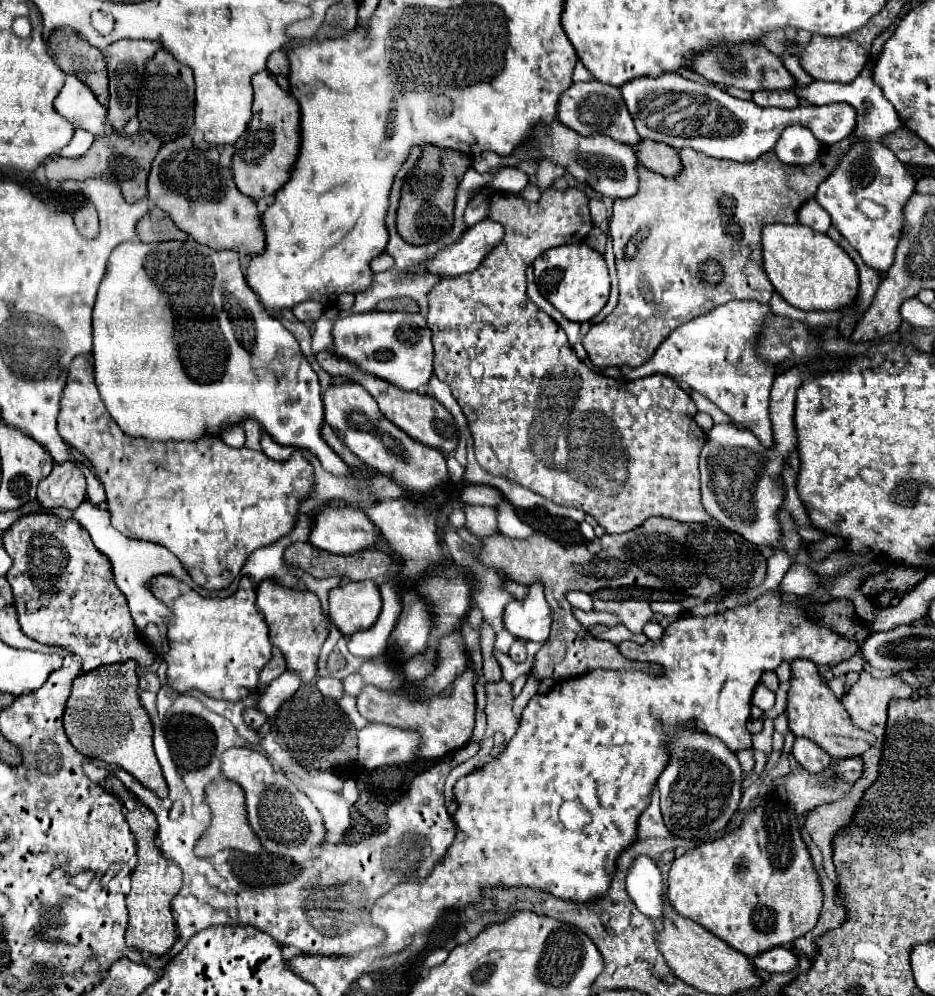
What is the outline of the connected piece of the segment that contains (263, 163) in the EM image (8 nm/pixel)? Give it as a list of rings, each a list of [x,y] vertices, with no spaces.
[[[270,72],[256,74],[254,84],[254,116],[248,130],[234,144],[234,156],[230,172],[238,190],[254,200],[276,194],[292,174],[300,150],[300,104],[292,94],[286,76],[274,76]]]

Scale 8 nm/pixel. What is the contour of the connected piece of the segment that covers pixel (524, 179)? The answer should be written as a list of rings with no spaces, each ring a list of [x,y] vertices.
[[[506,166],[506,168],[500,168],[500,170],[492,176],[492,180],[490,180],[488,186],[494,188],[494,190],[506,190],[506,192],[518,194],[518,192],[522,192],[522,188],[524,188],[526,184],[528,184],[528,176],[526,176],[522,170]]]

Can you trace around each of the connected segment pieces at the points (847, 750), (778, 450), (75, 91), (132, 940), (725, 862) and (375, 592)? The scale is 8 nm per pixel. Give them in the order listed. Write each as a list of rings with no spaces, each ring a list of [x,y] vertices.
[[[794,660],[792,662],[792,686],[788,692],[786,712],[788,712],[788,722],[790,722],[790,730],[794,732],[794,736],[804,736],[804,738],[816,742],[834,760],[862,756],[876,742],[874,734],[858,730],[850,722],[846,708],[840,704],[840,700],[834,696],[834,692],[828,688],[828,684],[818,674],[816,664],[810,660]]]
[[[810,364],[792,366],[776,376],[772,386],[772,426],[774,426],[774,446],[764,448],[750,430],[740,430],[734,424],[718,424],[708,432],[708,442],[700,454],[700,474],[702,474],[702,504],[706,512],[712,514],[724,528],[742,534],[752,544],[776,546],[780,540],[780,526],[776,512],[782,504],[782,466],[788,454],[796,448],[794,432],[794,398],[798,384],[802,384],[812,372]]]
[[[66,76],[64,88],[54,100],[54,108],[76,128],[88,130],[94,136],[108,136],[114,132],[108,132],[106,128],[106,106],[100,104],[94,92],[74,76]]]
[[[108,776],[104,780],[104,788],[122,800],[122,804],[126,808],[126,820],[130,824],[130,830],[132,830],[136,842],[138,842],[138,864],[132,872],[132,890],[126,896],[128,912],[130,912],[126,944],[130,948],[138,948],[138,950],[146,950],[154,956],[162,956],[178,940],[170,902],[180,892],[182,870],[174,862],[166,860],[162,856],[162,852],[156,848],[156,832],[158,832],[156,816],[116,776]]]
[[[780,786],[762,796],[754,812],[744,818],[736,832],[706,842],[694,848],[694,852],[676,858],[668,872],[668,900],[676,914],[700,924],[748,958],[756,958],[782,944],[792,944],[796,938],[810,932],[816,926],[822,908],[822,888],[810,852],[800,836],[796,814],[788,806],[784,788]]]
[[[372,580],[346,582],[330,592],[330,616],[344,636],[368,630],[382,608],[380,590]]]

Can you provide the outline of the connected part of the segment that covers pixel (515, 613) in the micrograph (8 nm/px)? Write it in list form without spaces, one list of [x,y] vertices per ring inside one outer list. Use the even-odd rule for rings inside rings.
[[[534,582],[524,600],[514,600],[504,610],[504,628],[518,640],[546,642],[552,610],[544,600],[544,586]]]

